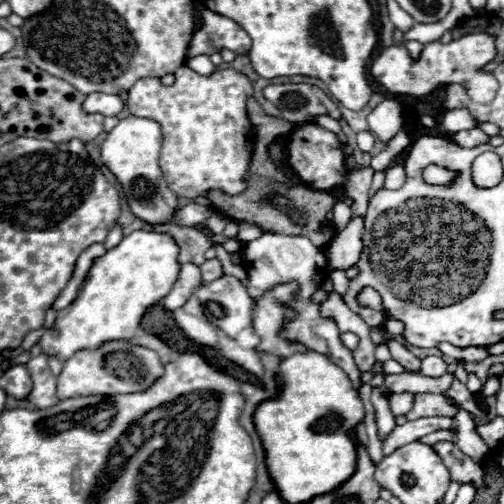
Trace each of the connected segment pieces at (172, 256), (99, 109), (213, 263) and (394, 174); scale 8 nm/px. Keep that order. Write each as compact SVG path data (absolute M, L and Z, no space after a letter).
M134 231L126 235L106 255L94 259L76 301L62 313L58 311L54 327L46 329L44 341L40 339L42 351L66 361L80 349L98 349L114 339L130 341L144 311L172 289L178 267L178 245L172 237L158 231Z
M90 93L82 109L86 113L100 113L100 115L118 115L124 107L124 101L118 95L108 95L108 93Z
M210 259L210 261L204 261L200 265L200 271L202 271L202 281L208 283L208 281L214 281L214 279L220 279L222 277L222 265L218 259Z
M394 165L386 171L386 179L384 179L384 187L386 189L400 189L406 181L406 173L402 165Z

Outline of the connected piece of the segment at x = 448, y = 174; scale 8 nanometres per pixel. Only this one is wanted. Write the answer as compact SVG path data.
M431 164L424 168L423 179L432 185L452 185L454 179L458 179L458 173Z

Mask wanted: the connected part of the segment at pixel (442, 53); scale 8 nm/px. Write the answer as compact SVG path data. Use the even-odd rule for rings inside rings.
M472 33L472 35L464 35L460 39L454 39L448 45L444 45L440 41L428 43L424 47L418 63L414 63L408 57L406 47L396 47L396 45L386 47L378 55L378 59L372 63L370 73L392 95L422 97L422 95L428 95L430 91L434 91L438 85L462 83L462 85L466 85L466 89L474 101L488 103L496 95L498 85L496 85L496 79L492 77L492 73L484 73L484 71L480 71L480 67L490 63L494 57L496 57L496 47L492 45L492 37L488 37L488 33Z

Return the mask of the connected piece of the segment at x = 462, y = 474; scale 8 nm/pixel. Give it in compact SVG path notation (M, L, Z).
M436 443L434 451L440 455L442 463L448 467L450 471L450 479L452 481L460 481L460 483L472 483L476 489L480 489L482 485L482 477L484 471L478 463L474 463L470 457L466 457L456 443Z

